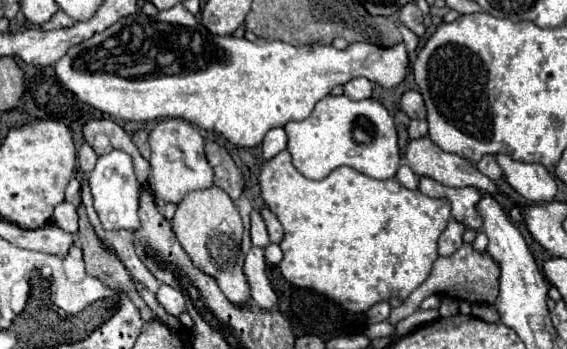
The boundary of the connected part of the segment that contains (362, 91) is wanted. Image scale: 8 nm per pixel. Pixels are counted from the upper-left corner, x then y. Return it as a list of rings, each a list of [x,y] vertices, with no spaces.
[[[355,78],[351,82],[347,82],[345,86],[345,96],[351,100],[365,100],[371,98],[371,88],[373,84],[367,78]]]

